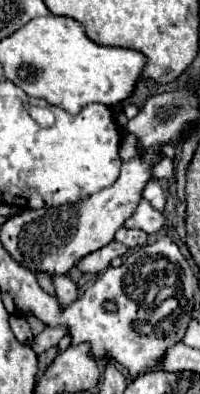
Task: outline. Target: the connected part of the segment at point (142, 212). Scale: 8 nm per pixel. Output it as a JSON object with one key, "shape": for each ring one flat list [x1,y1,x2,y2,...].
{"shape":[[142,198,142,202,138,204,138,210,124,222,124,228,140,228,146,234,156,234,158,230,162,230,164,222,166,222,164,212,154,210,150,202]]}

